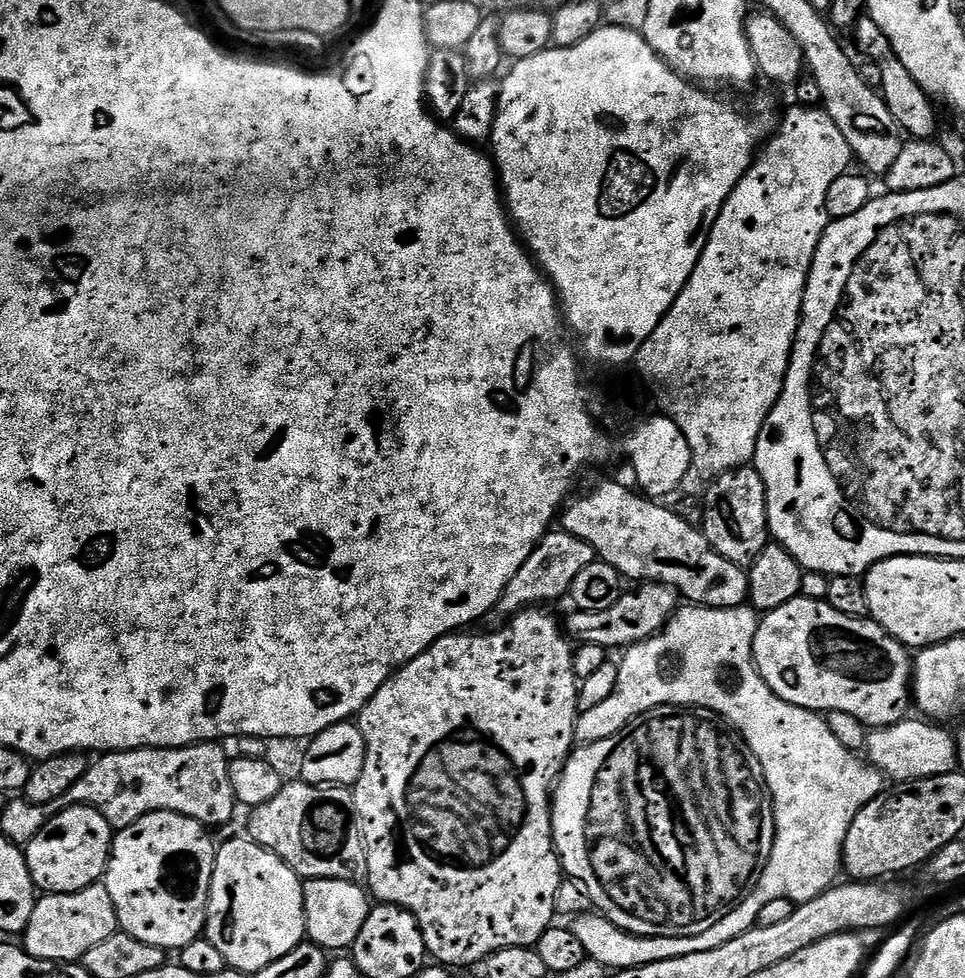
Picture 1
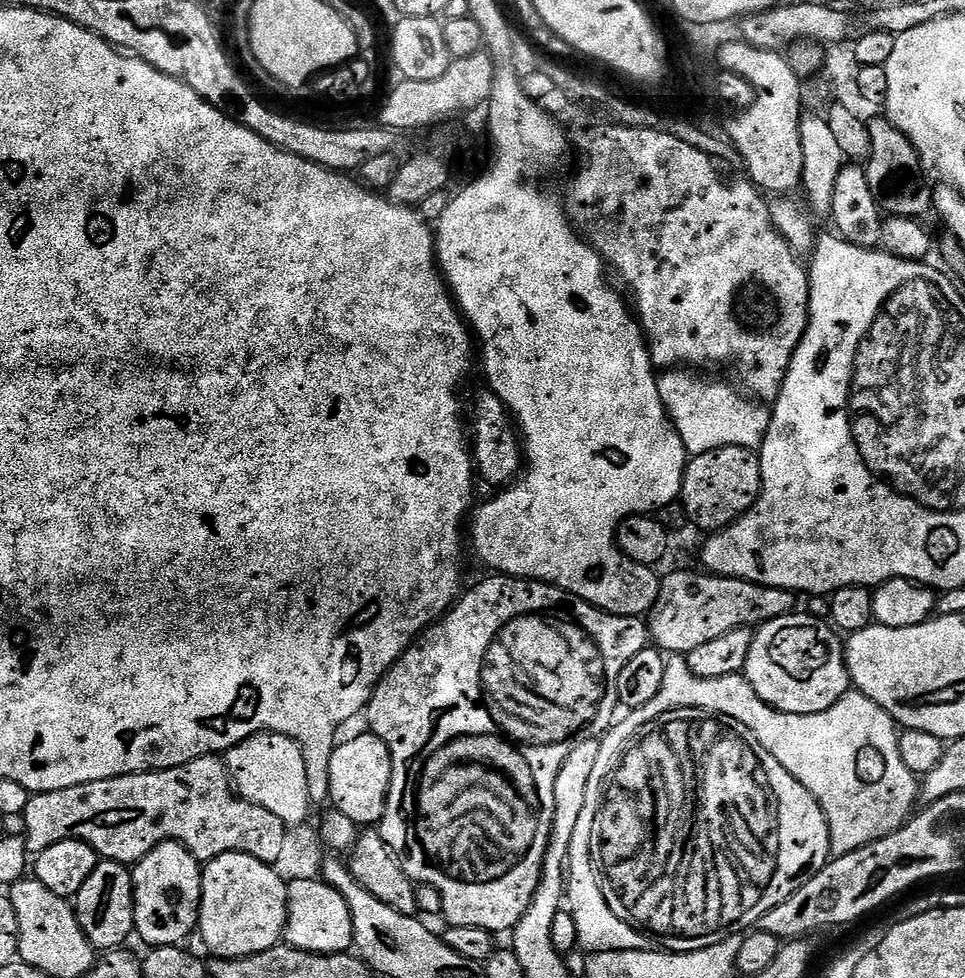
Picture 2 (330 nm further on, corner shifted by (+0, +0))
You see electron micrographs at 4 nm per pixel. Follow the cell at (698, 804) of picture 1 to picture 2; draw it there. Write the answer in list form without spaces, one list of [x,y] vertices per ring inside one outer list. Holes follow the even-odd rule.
[[[679,708],[651,720],[639,739],[628,745],[624,758],[616,769],[616,775],[607,785],[604,805],[600,807],[600,813],[594,822],[590,850],[610,910],[622,922],[636,928],[669,953],[702,950],[729,940],[731,936],[740,936],[755,929],[768,911],[786,902],[812,877],[813,872],[823,870],[832,856],[826,814],[822,806],[818,806],[814,794],[810,794],[810,790],[806,790],[806,786],[802,786],[794,774],[787,772],[778,758],[774,758],[774,754],[766,754],[766,750],[762,750],[762,742],[758,742],[758,738],[754,738],[754,734],[750,734],[749,728],[742,726],[738,718],[719,716],[717,712],[708,712],[705,708]]]

